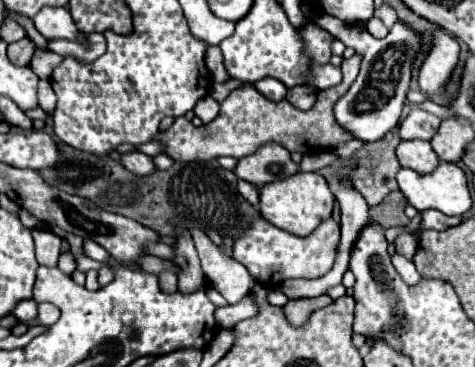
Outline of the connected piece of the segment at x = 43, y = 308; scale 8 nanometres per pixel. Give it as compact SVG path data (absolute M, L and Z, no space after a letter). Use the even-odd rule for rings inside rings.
M41 303L38 305L38 316L32 322L23 322L18 320L18 324L32 326L52 326L60 318L60 310L50 303Z

